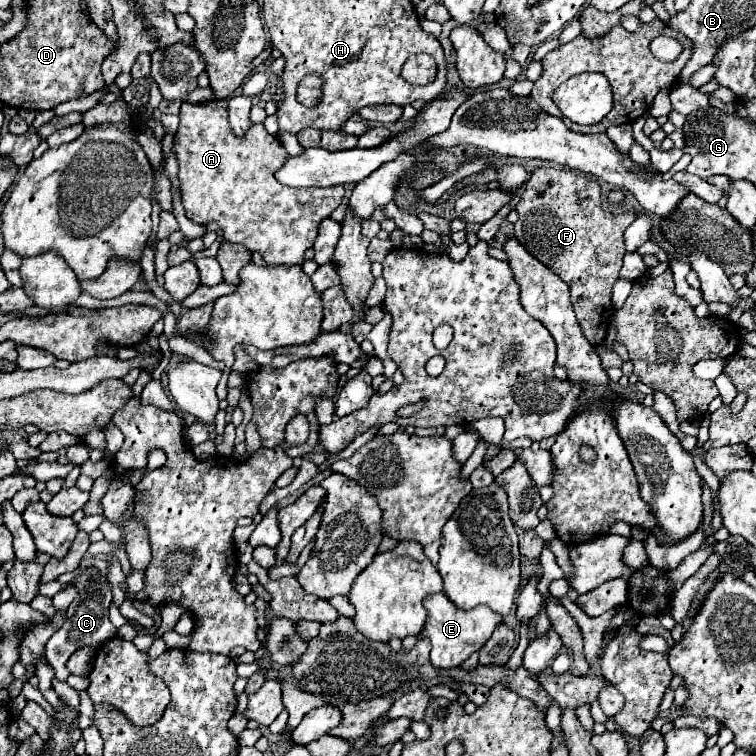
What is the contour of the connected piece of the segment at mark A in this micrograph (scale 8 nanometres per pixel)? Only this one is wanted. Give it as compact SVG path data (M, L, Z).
M228 99L182 103L176 139L176 155L180 163L178 179L186 217L200 225L216 221L222 227L226 241L246 245L246 249L260 253L268 265L302 265L306 249L314 245L320 221L324 217L330 217L344 199L342 185L326 189L292 189L278 183L274 177L274 169L282 167L286 149L282 147L278 137L266 133L264 127L252 127L246 137L236 137L228 123Z

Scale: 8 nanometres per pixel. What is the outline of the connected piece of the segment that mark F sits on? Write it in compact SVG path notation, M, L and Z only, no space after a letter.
M540 167L526 181L518 203L518 221L514 225L514 237L528 253L540 263L550 267L572 293L572 305L584 337L590 345L600 345L606 337L606 329L612 317L612 287L620 277L624 247L624 229L636 219L626 207L610 207L602 203L602 189L578 171Z

